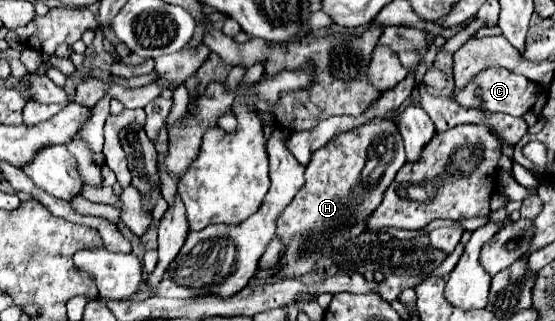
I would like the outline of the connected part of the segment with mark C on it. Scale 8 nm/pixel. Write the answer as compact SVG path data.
M486 68L486 72L478 72L478 76L474 76L474 84L470 84L470 88L462 88L462 92L452 94L452 98L464 108L482 108L488 112L504 112L510 116L522 116L524 112L532 108L536 100L534 90L536 90L534 82L528 80L526 76L514 74L506 68Z

